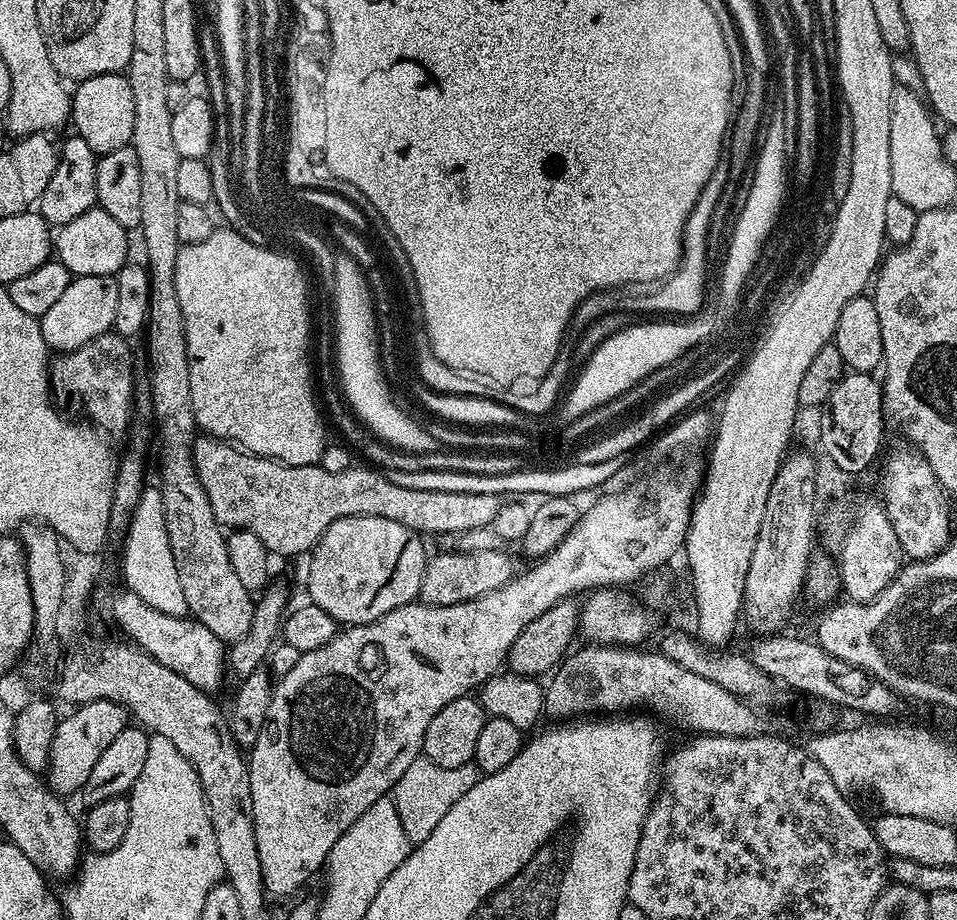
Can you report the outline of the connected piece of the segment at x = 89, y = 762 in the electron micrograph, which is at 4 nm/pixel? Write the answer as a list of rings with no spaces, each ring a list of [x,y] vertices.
[[[95,700],[73,707],[71,711],[65,720],[63,717],[56,725],[52,759],[46,769],[48,787],[64,798],[68,798],[71,792],[79,793],[83,789],[86,778],[90,778],[90,770],[94,770],[98,758],[102,758],[106,746],[110,746],[110,742],[114,742],[120,731],[130,724],[130,716],[124,705],[114,700]]]

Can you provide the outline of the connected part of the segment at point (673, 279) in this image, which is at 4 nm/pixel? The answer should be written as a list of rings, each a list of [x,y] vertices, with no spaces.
[[[717,170],[702,186],[702,194],[698,194],[698,202],[694,202],[694,210],[690,210],[690,218],[686,218],[684,227],[684,250],[675,272],[659,285],[653,296],[640,296],[636,300],[636,308],[640,312],[669,312],[672,318],[692,318],[704,304],[704,271],[710,268],[704,247],[710,230],[710,218],[714,215],[714,206],[718,198],[722,198],[722,186],[726,186],[726,171]]]

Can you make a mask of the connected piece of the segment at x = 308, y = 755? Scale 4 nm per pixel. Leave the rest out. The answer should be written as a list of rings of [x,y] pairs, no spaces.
[[[660,476],[653,482],[652,488],[628,488],[620,497],[608,496],[605,500],[598,501],[589,512],[587,509],[581,515],[580,521],[574,525],[572,533],[561,541],[559,548],[549,552],[547,556],[535,563],[538,565],[529,572],[524,572],[521,576],[520,573],[513,575],[508,583],[490,594],[466,602],[458,602],[454,606],[434,606],[413,602],[398,610],[390,610],[390,614],[369,624],[345,627],[337,631],[336,636],[330,642],[326,642],[326,646],[295,657],[296,665],[281,680],[275,681],[268,717],[262,726],[261,733],[258,734],[257,741],[251,746],[250,755],[252,757],[249,755],[246,760],[258,858],[262,866],[264,890],[269,897],[288,896],[291,892],[298,891],[319,868],[321,871],[325,867],[334,842],[338,842],[338,838],[342,838],[346,829],[359,816],[366,814],[366,810],[370,810],[374,802],[385,799],[393,791],[402,774],[409,769],[410,764],[422,756],[426,726],[430,726],[434,714],[438,714],[438,710],[442,710],[446,702],[454,702],[454,698],[469,695],[473,690],[479,689],[480,685],[485,684],[491,676],[497,675],[508,659],[508,647],[514,642],[514,638],[518,638],[518,634],[522,634],[522,630],[526,630],[526,626],[530,626],[530,622],[534,622],[538,614],[546,614],[546,610],[550,610],[550,606],[554,606],[559,600],[575,597],[577,595],[575,592],[588,594],[601,588],[628,586],[624,584],[632,584],[635,580],[642,579],[647,572],[654,571],[655,568],[666,563],[676,551],[679,553],[683,549],[684,542],[688,539],[688,527],[692,521],[692,506],[698,496],[697,481],[695,484],[688,476],[682,477],[681,480],[667,480],[666,477]]]

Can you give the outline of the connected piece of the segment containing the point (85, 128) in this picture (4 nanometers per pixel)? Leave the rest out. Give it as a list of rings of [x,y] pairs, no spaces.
[[[111,72],[81,80],[75,85],[72,97],[70,124],[75,135],[80,136],[96,152],[97,157],[110,154],[110,150],[129,147],[134,134],[134,94],[128,85],[128,77]]]

